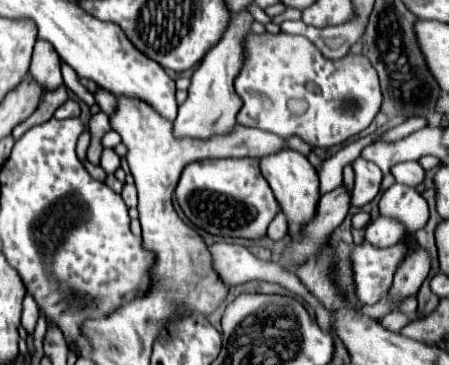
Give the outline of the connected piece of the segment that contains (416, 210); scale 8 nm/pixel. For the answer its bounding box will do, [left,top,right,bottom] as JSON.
[380,182,428,234]

